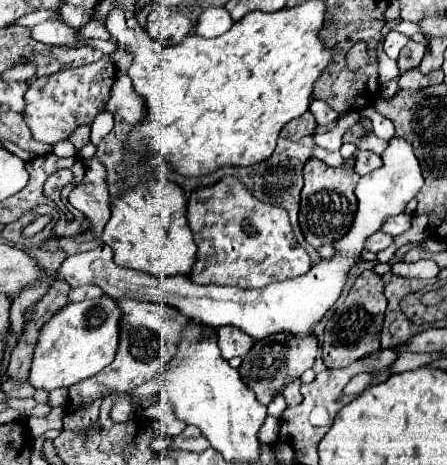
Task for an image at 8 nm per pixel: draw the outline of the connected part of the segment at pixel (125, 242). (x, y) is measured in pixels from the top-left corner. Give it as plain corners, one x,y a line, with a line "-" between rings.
155,179
119,193
111,203
111,219
103,231
103,243
113,249
115,263
121,267
145,271
155,277
187,275
197,247
187,225
187,197
183,187
169,179

